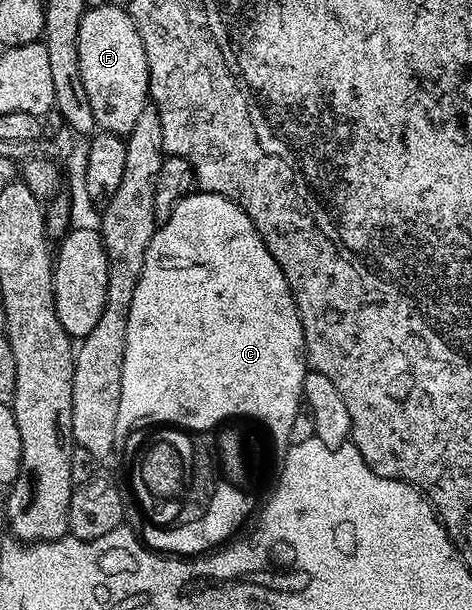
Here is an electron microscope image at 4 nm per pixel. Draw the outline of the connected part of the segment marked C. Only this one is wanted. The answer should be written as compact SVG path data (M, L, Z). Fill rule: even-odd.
M194 192L187 195L179 200L168 220L160 223L153 231L153 239L143 260L139 284L135 284L135 296L131 300L131 312L127 316L127 348L123 356L123 380L119 392L119 417L115 419L114 447L124 447L125 440L129 437L129 426L137 422L137 418L163 418L166 423L170 418L177 418L177 422L189 422L189 426L209 426L209 422L217 422L220 414L237 414L237 410L245 410L245 416L251 416L260 425L270 429L276 435L277 445L288 450L291 445L291 424L295 420L295 412L303 405L301 389L307 373L304 344L297 302L293 299L285 274L271 256L255 224L251 224L247 212L218 194Z

